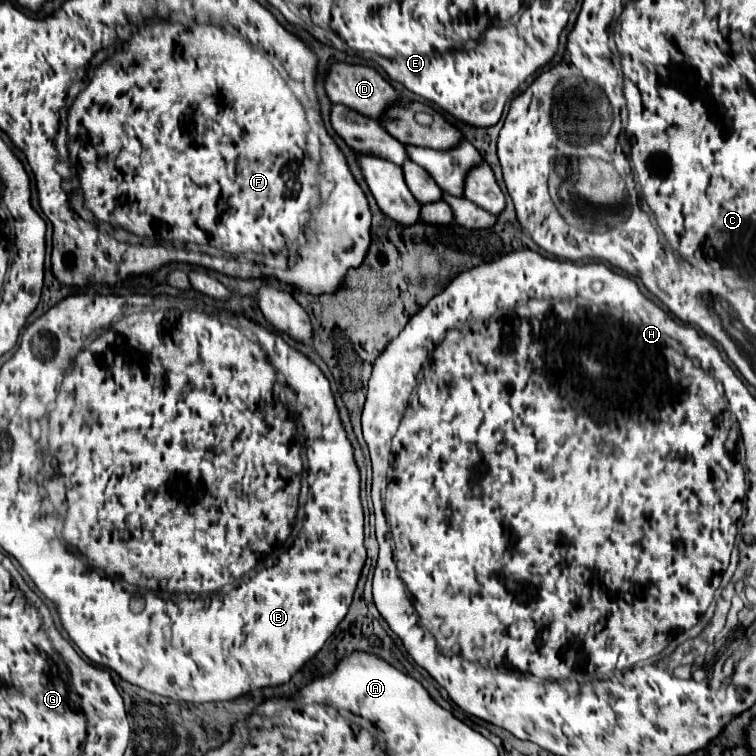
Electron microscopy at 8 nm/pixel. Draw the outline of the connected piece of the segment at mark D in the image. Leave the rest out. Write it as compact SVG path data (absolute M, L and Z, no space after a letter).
M335 62L325 72L325 92L333 104L345 104L369 118L379 118L389 102L401 100L401 94L397 94L395 88L375 68L345 62Z

